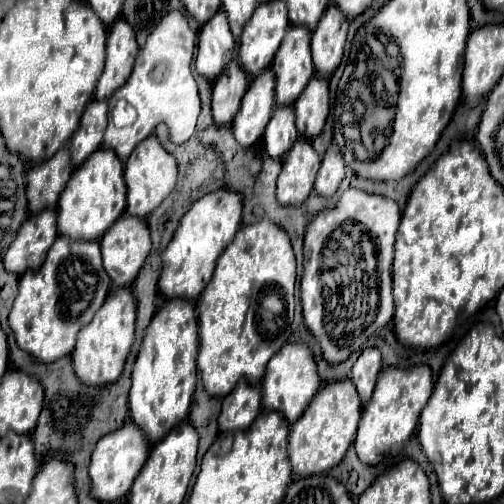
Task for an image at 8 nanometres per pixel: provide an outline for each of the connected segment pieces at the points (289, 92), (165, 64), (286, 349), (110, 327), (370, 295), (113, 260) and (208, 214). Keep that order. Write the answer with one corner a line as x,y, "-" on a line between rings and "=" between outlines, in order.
289,25
287,35
271,63
275,73
275,95
279,105
293,105
309,79
315,75
311,61
311,31
=
171,11
167,13
151,31
147,37
147,43
137,55
137,61
133,65
131,77
127,81
127,103
135,107
137,119
129,127
113,127
109,121
107,133
105,133
105,147
111,147
121,161
127,161
131,151
153,133
155,125
165,123
171,129
173,143
185,143
195,131
195,123
201,111
199,91
195,77
191,73
191,61
193,61
193,49
195,49
195,35
189,29
189,23
183,13
=
289,341
267,363
267,371
261,383
263,407
269,411
283,413
285,419
293,423
303,413
303,409
309,405
313,395
319,391
319,387
321,387
321,377
317,373
317,363
313,359
309,345
299,343
299,341
=
125,287
123,291
109,291
103,307
95,313
95,319
87,327
83,327
83,331
79,331
77,345
71,357
73,357
75,375
85,385
105,385
121,375
125,359
133,345
135,313
137,313
137,303
131,287
=
347,189
333,209
315,213
307,225
303,239
303,277
301,277
301,307
311,333
319,339
323,357
329,363
345,361
357,351
375,331
385,327
393,317
393,243
401,219
399,205
383,195
=
125,213
99,243
103,267
111,277
111,287
131,285
151,249
149,225
143,219
=
217,189
201,199
197,199
191,209
181,217
181,223
163,251
163,273
159,279
159,289
165,297
181,297
195,301
203,287
209,283
219,255
227,249
227,243
235,237
241,227
241,211
243,211
243,195
233,189

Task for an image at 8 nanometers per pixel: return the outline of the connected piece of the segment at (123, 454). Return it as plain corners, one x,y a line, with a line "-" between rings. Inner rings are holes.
125,423
119,431
113,431
111,435
99,439
91,455
91,467
89,467
93,497
99,499
101,503
121,501
131,489
131,483
141,471
143,463
147,461
147,455
149,455
149,443
147,439
143,439
143,431
139,431
135,423

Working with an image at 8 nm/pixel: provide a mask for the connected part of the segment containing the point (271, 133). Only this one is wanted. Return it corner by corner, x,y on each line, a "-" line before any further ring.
277,107
271,115
271,121
263,133
263,147
265,151
281,159
285,151
291,149
291,143
297,139
297,129
295,129
295,113
293,107

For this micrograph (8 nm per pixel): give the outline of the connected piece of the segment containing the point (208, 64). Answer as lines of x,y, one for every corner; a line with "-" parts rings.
219,9
199,31
195,69
201,77
213,81
219,71
235,57
235,39
227,25
227,15

